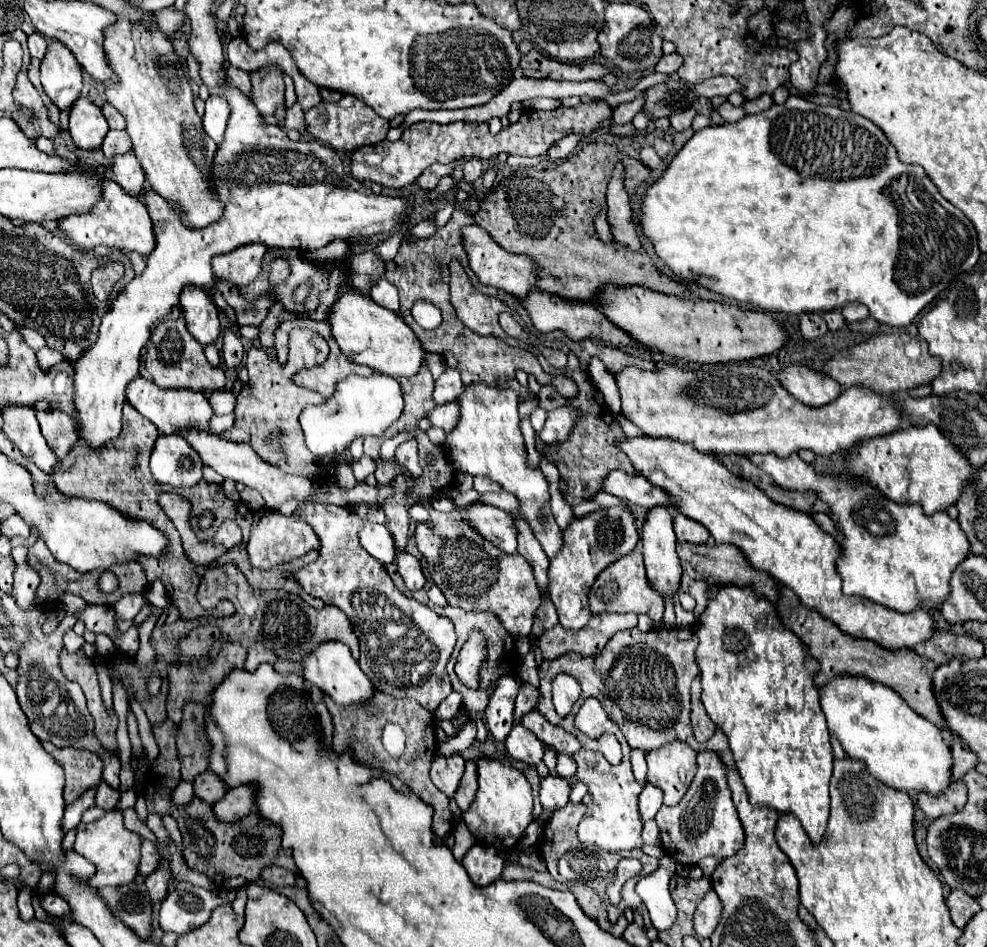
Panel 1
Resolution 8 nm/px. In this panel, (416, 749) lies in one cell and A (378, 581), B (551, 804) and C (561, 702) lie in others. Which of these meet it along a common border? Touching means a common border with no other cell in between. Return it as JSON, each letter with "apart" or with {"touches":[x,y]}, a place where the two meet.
{"A":{"touches":[406,697]},"B":"apart","C":"apart"}

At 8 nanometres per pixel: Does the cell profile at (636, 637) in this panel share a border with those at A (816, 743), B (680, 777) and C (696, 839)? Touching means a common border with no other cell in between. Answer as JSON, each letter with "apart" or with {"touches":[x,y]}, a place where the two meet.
{"A":{"touches":[695,651]},"B":{"touches":[671,742]},"C":{"touches":[715,752]}}

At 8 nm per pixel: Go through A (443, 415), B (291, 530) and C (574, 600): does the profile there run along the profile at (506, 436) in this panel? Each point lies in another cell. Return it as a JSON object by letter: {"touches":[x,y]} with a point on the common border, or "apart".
{"A":{"touches":[458,417]},"B":"apart","C":{"touches":[560,547]}}

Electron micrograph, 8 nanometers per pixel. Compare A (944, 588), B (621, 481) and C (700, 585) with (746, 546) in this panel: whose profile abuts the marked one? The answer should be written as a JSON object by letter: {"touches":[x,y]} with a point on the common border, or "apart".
{"A":{"touches":[865,596]},"B":{"touches":[656,485]},"C":{"touches":[748,561]}}

